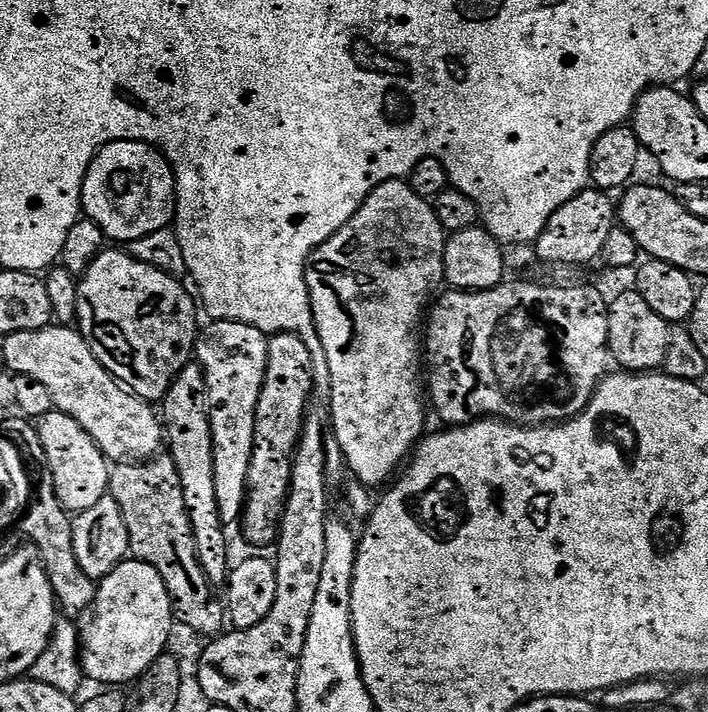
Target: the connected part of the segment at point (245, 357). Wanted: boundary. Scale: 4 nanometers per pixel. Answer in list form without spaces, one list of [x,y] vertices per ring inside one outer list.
[[[216,320],[209,326],[205,336],[203,333],[198,344],[198,362],[204,374],[206,404],[212,422],[212,446],[216,449],[214,488],[218,494],[218,514],[224,531],[228,534],[232,534],[236,527],[241,527],[246,511],[248,471],[252,465],[252,450],[256,447],[256,411],[266,378],[268,342],[269,337],[254,326],[240,324],[237,320]]]

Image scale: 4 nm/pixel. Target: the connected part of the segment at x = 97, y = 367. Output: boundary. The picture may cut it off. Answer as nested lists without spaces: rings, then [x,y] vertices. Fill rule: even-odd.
[[[49,326],[37,332],[3,337],[4,360],[17,376],[29,376],[50,390],[52,407],[65,412],[102,450],[109,461],[147,462],[166,444],[166,428],[151,403],[129,392],[94,358],[94,350],[72,326]]]

